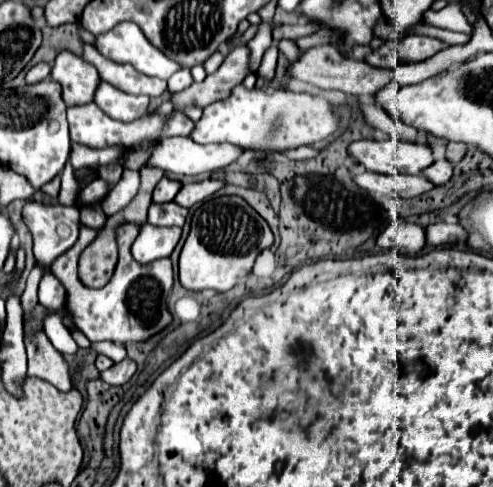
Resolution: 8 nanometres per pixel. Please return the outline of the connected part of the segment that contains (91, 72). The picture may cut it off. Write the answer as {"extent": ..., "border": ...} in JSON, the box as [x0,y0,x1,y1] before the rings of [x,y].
{"extent":[50,50,100,106],"border":[[[66,50],[60,52],[54,60],[50,76],[62,84],[64,102],[68,106],[82,106],[94,102],[94,94],[100,84],[100,74],[80,56],[74,56]]]}

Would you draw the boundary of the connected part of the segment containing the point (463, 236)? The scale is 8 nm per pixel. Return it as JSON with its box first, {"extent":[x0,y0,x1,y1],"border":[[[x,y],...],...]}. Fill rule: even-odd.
{"extent":[426,222,468,248],"border":[[[438,222],[438,224],[430,224],[426,228],[426,238],[434,248],[442,248],[442,246],[460,246],[466,244],[468,240],[468,232],[460,226],[460,224],[446,224],[446,222]]]}

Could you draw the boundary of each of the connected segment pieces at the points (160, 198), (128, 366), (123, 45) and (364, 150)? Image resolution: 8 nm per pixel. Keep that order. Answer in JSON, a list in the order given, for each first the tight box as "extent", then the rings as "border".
[{"extent":[152,178,180,204],"border":[[[162,178],[156,188],[154,188],[154,194],[152,194],[152,202],[154,204],[166,204],[166,202],[172,202],[174,196],[178,194],[180,190],[180,184],[176,180],[170,180],[170,178]]]},{"extent":[100,358,136,386],"border":[[[126,358],[126,360],[122,360],[120,364],[114,364],[114,366],[108,368],[106,372],[102,372],[100,378],[102,378],[106,384],[122,386],[122,384],[126,384],[134,374],[136,374],[136,362],[132,362],[130,358]]]},{"extent":[96,22,182,80],"border":[[[122,22],[108,34],[98,36],[96,48],[102,56],[114,62],[128,62],[138,72],[146,76],[158,76],[162,80],[168,80],[182,68],[178,62],[152,46],[134,22]]]},{"extent":[348,140,434,174],"border":[[[358,140],[348,148],[350,156],[356,158],[368,172],[378,174],[420,174],[434,162],[432,150],[426,144],[392,140]]]}]

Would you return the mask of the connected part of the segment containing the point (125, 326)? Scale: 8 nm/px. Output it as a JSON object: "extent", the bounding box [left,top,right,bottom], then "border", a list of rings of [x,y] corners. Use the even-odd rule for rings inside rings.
{"extent":[50,224,174,344],"border":[[[126,224],[118,232],[120,260],[118,260],[114,278],[100,290],[86,288],[76,274],[76,256],[80,256],[80,248],[86,248],[86,244],[90,244],[96,234],[98,230],[90,230],[82,226],[78,242],[68,252],[64,252],[64,256],[56,258],[56,262],[50,266],[52,274],[66,288],[66,308],[70,310],[76,328],[82,330],[90,342],[102,342],[102,340],[120,342],[120,344],[146,342],[148,338],[162,332],[172,322],[172,314],[166,306],[166,298],[174,286],[172,262],[170,258],[164,258],[152,264],[138,264],[130,256],[130,244],[138,236],[138,228],[134,228],[132,224]]]}

